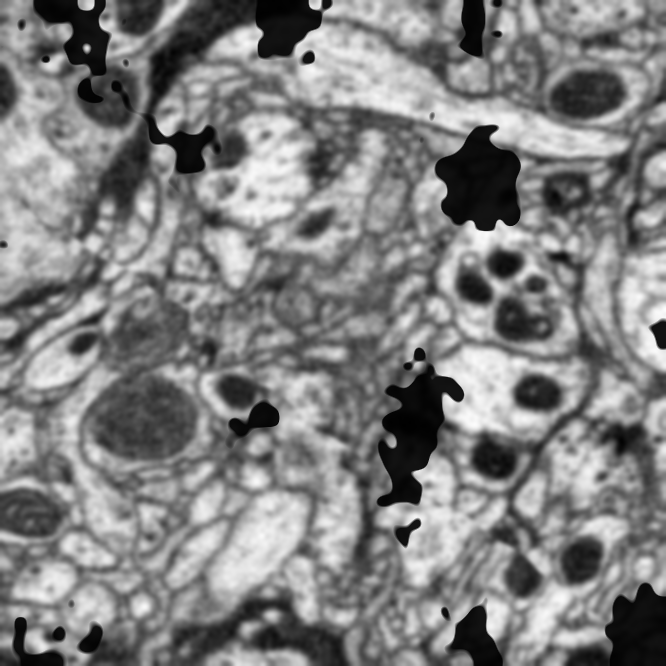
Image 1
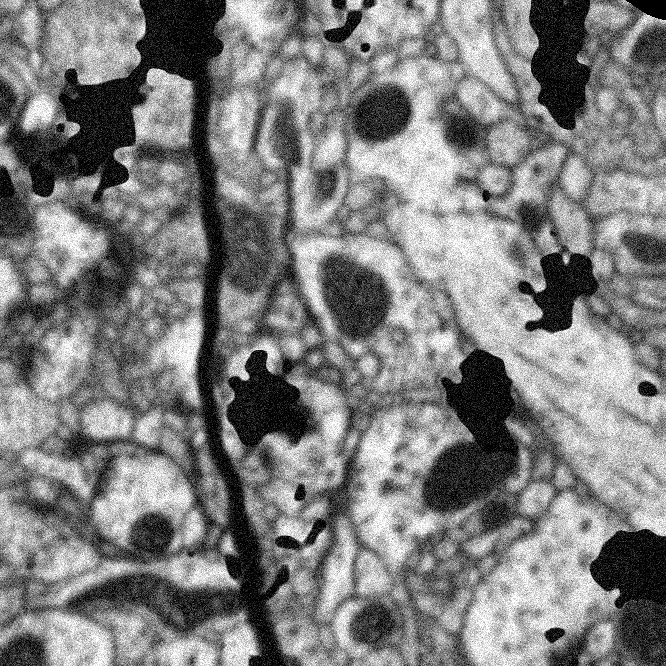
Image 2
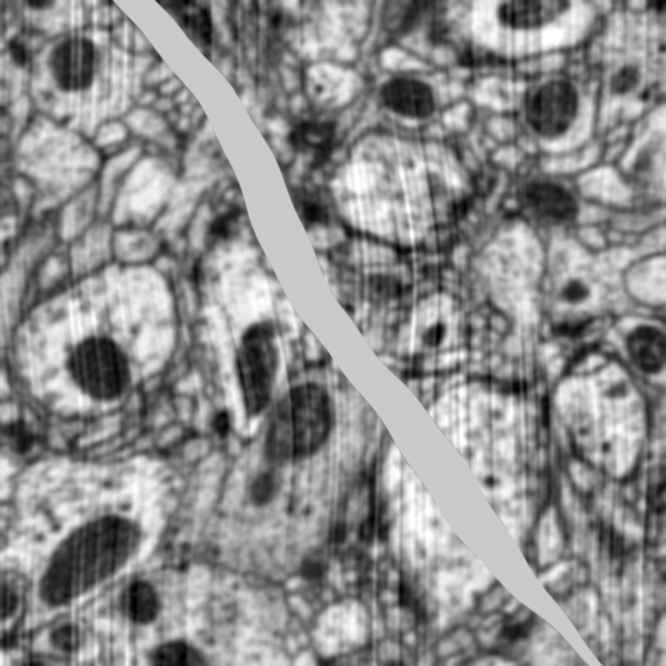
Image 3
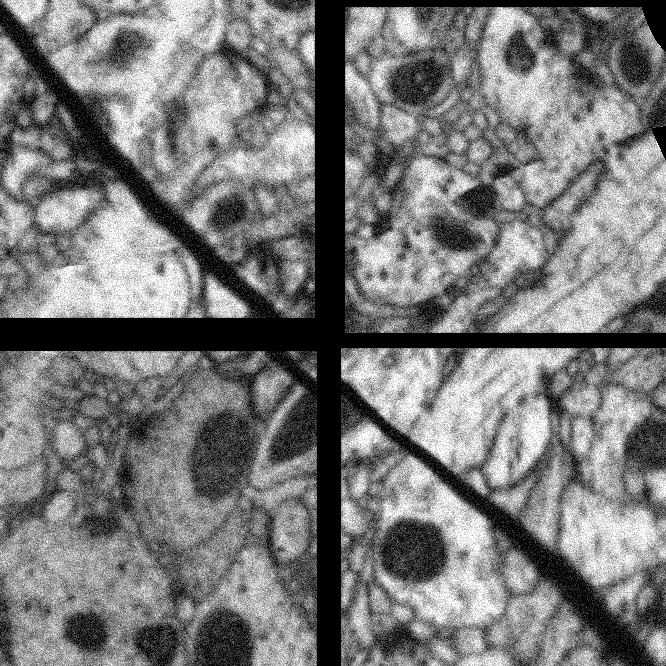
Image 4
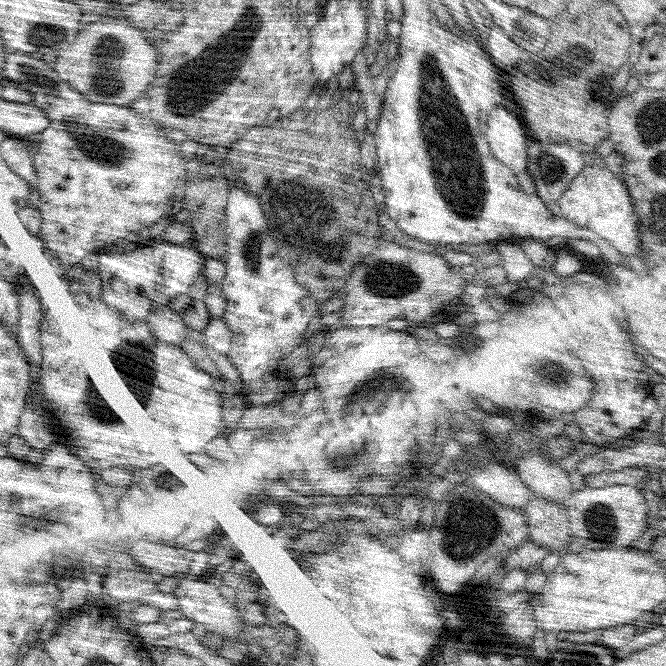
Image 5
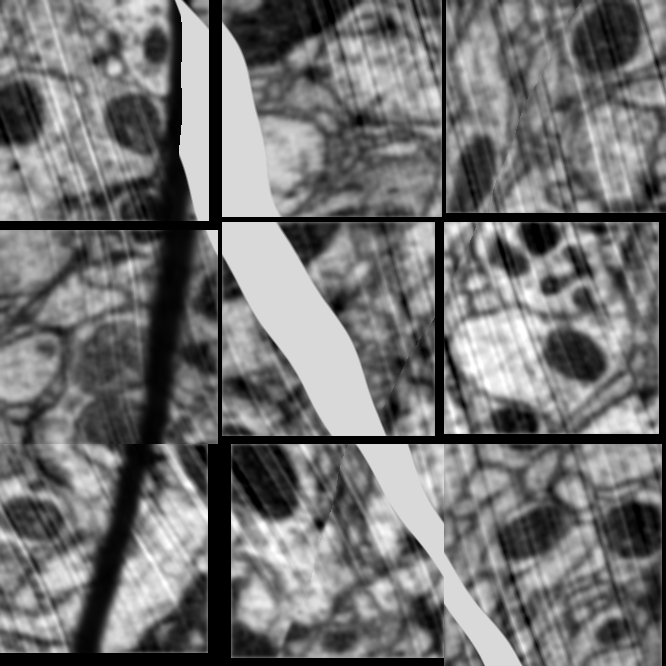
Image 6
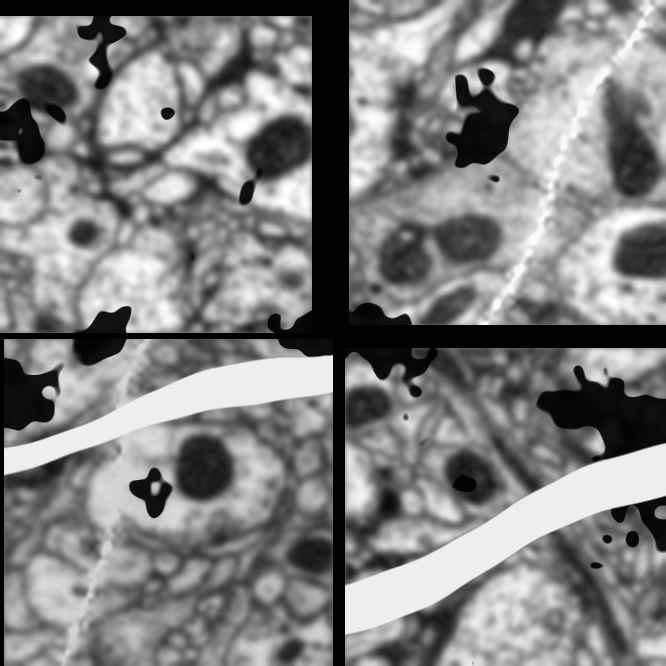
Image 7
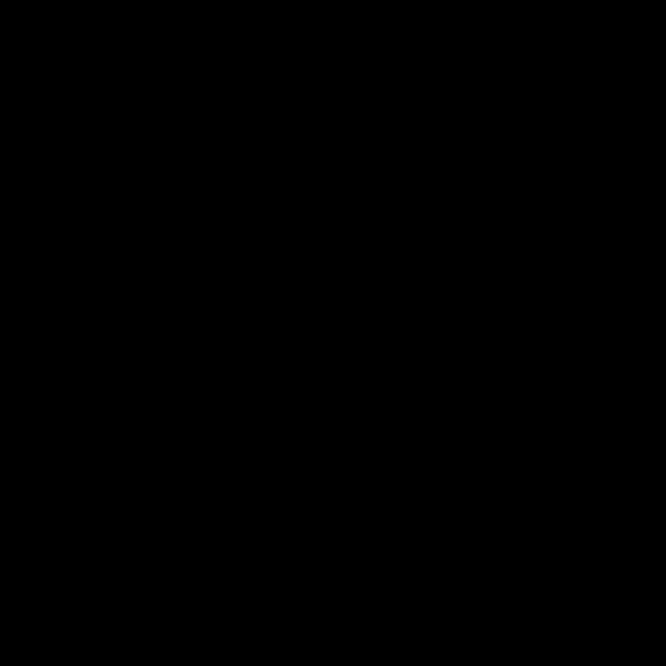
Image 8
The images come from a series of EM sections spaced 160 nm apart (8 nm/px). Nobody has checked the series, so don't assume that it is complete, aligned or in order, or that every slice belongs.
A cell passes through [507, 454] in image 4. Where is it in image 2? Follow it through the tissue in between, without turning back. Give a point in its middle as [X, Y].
[520, 213]

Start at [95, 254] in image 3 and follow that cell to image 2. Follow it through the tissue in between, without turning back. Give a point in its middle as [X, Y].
[468, 137]

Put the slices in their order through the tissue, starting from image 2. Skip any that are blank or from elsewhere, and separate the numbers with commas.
2, 4, 3, 7, 5, 6, 1

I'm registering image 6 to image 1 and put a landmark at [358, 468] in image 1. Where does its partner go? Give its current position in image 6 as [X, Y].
[299, 475]

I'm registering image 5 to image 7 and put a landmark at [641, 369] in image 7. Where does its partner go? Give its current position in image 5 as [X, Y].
[344, 366]

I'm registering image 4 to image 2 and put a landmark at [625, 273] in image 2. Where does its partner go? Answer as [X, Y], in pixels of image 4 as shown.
[610, 417]

